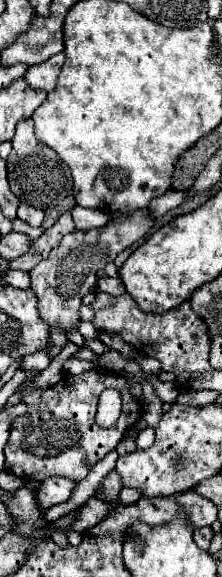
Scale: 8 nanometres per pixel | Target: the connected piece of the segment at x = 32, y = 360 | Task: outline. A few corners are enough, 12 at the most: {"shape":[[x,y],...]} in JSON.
{"shape":[[50,350],[24,356],[20,368],[28,374],[46,370]]}

